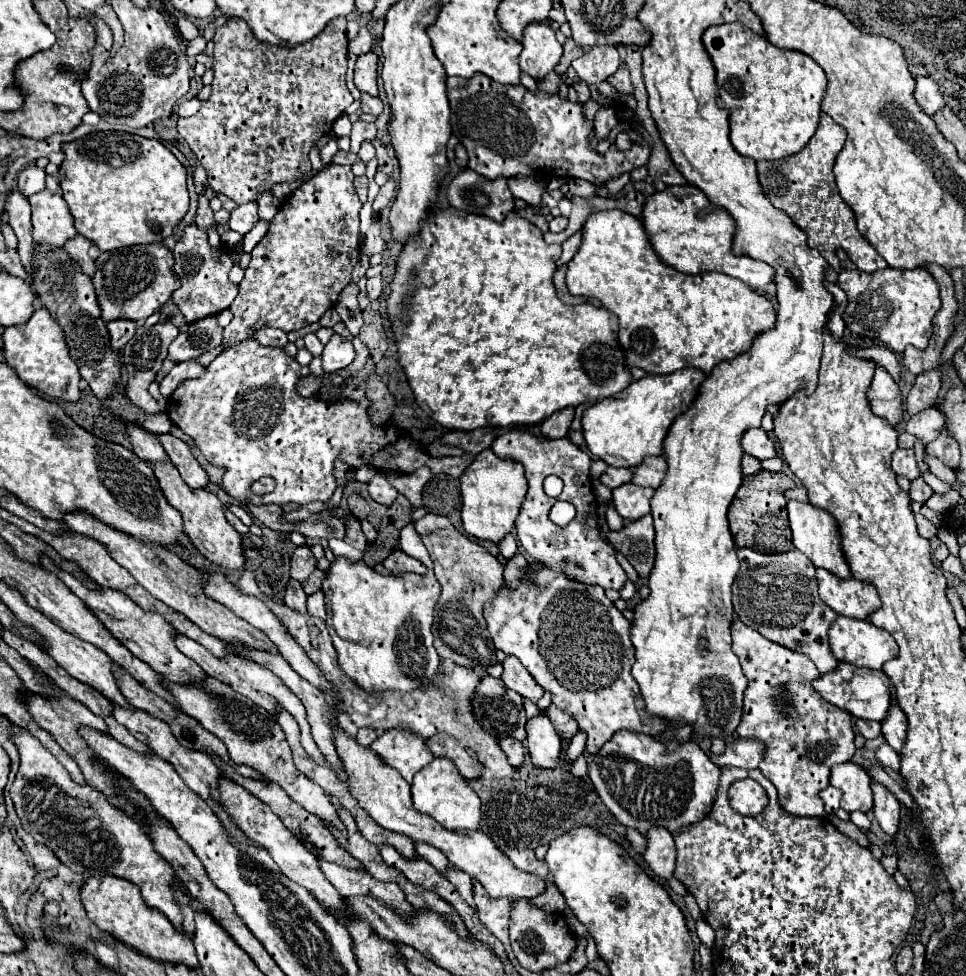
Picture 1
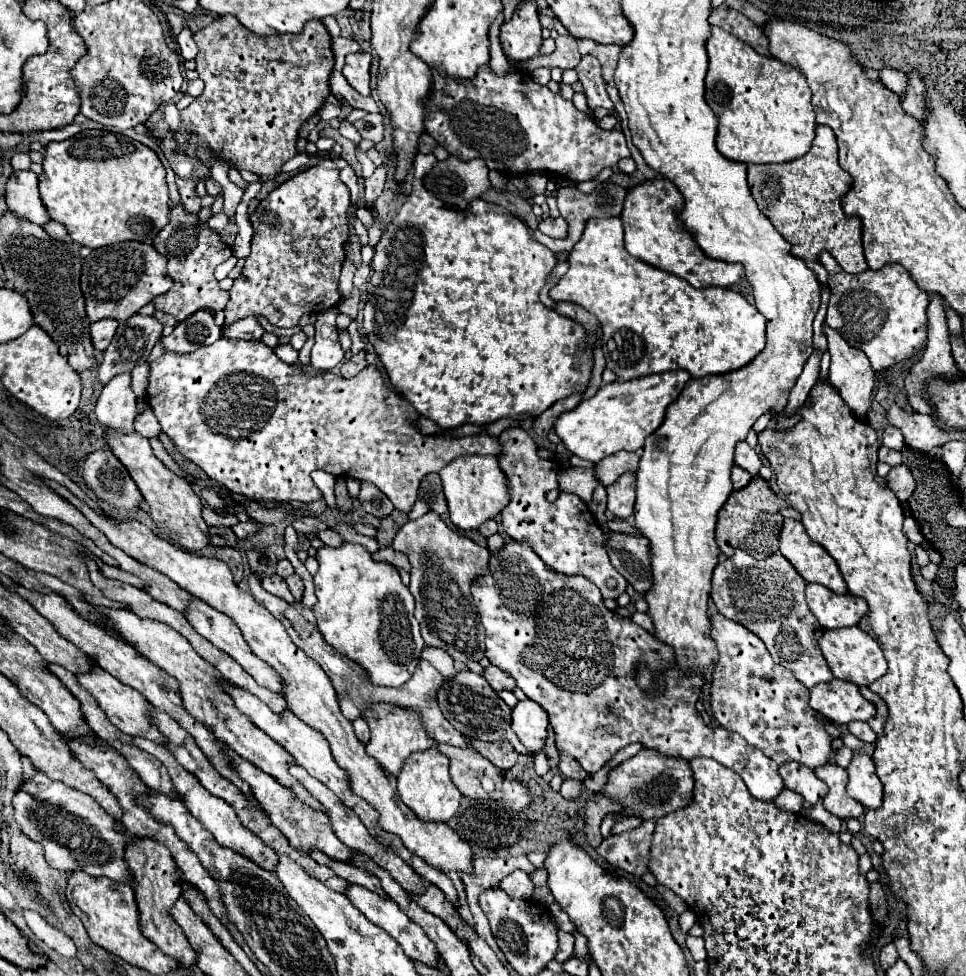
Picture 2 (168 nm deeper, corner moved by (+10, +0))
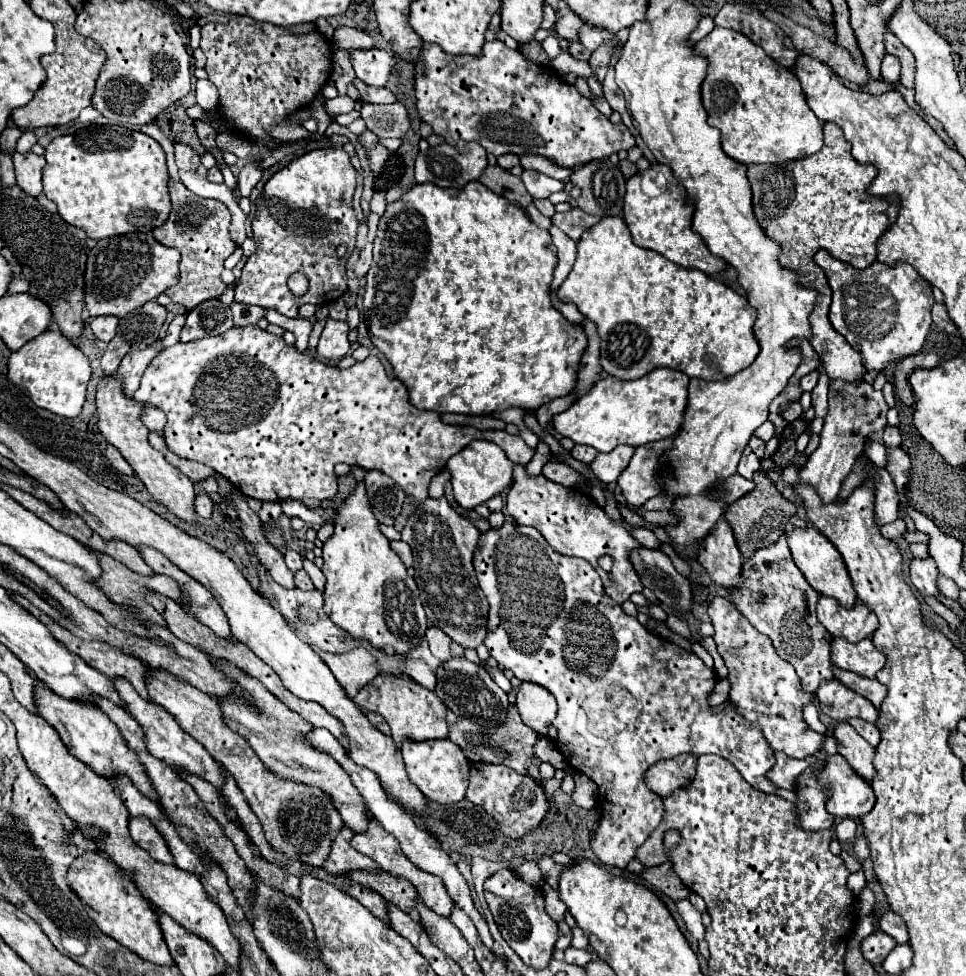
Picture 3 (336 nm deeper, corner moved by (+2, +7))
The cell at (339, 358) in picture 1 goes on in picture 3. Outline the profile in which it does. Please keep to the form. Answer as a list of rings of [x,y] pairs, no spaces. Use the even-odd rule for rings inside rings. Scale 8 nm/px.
[[[328,317],[326,327],[318,341],[318,355],[324,359],[342,359],[344,355],[348,355],[348,351],[350,351],[348,323]]]

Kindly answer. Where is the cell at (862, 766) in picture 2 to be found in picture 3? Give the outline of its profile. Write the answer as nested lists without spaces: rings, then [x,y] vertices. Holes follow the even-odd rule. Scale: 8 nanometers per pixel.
[[[840,723],[834,727],[834,737],[838,741],[838,753],[848,761],[848,765],[868,783],[872,783],[876,775],[874,767],[874,755],[876,747],[872,747],[868,741],[864,741],[854,727],[848,723]]]

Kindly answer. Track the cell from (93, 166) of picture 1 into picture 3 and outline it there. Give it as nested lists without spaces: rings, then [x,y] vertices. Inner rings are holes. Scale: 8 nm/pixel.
[[[118,125],[106,127],[86,127],[72,135],[62,135],[50,141],[46,147],[46,167],[44,167],[44,195],[58,205],[60,217],[86,231],[90,239],[104,239],[112,235],[122,235],[130,231],[152,233],[156,227],[164,225],[172,211],[168,193],[168,169],[164,149],[148,135],[130,131]]]

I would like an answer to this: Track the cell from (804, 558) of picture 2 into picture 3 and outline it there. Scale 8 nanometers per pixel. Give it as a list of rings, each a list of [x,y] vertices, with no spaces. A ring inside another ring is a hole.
[[[794,527],[788,533],[788,547],[792,551],[792,559],[796,561],[798,569],[804,573],[804,577],[808,579],[808,583],[818,593],[828,595],[828,597],[836,597],[840,601],[840,605],[844,605],[844,607],[852,607],[856,603],[856,593],[852,589],[848,569],[846,569],[840,553],[838,553],[838,549],[828,541],[826,535],[822,535],[814,527],[806,527],[806,529]]]

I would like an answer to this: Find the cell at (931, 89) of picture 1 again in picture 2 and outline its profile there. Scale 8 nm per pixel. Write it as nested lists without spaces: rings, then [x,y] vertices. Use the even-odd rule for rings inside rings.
[[[884,68],[884,70],[880,70],[880,82],[888,88],[888,90],[892,90],[894,94],[902,94],[904,92],[904,88],[906,88],[906,74],[904,72],[898,72],[898,70],[894,70],[894,68]]]

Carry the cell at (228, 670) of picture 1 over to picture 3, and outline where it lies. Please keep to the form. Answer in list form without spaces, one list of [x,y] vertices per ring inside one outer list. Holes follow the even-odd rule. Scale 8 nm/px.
[[[314,727],[312,731],[308,731],[308,733],[304,735],[304,739],[306,739],[314,749],[318,749],[318,751],[322,751],[322,753],[328,753],[330,757],[334,757],[334,759],[340,763],[340,767],[350,775],[354,787],[356,787],[356,789],[360,791],[360,795],[364,797],[368,811],[378,819],[378,823],[380,823],[390,835],[394,835],[394,837],[400,841],[400,847],[402,847],[402,851],[404,851],[404,855],[406,855],[418,869],[422,869],[422,871],[426,871],[426,873],[432,873],[432,875],[438,875],[438,877],[444,881],[444,887],[446,887],[448,895],[450,895],[450,897],[454,899],[454,903],[458,903],[458,905],[464,909],[464,913],[474,921],[474,925],[476,925],[476,929],[478,929],[478,933],[480,933],[484,945],[492,949],[494,939],[492,939],[492,935],[490,935],[490,931],[488,931],[486,921],[482,919],[482,915],[476,911],[476,907],[474,907],[474,903],[472,903],[468,883],[466,883],[466,879],[460,875],[458,867],[450,861],[448,853],[442,849],[442,845],[438,843],[438,839],[436,839],[434,835],[430,835],[422,825],[418,825],[406,811],[402,811],[402,807],[400,807],[398,803],[394,803],[394,801],[384,793],[384,789],[380,789],[382,785],[380,785],[380,779],[378,779],[378,775],[376,775],[374,771],[370,771],[370,769],[366,769],[366,767],[358,767],[354,761],[350,761],[348,755],[346,755],[346,751],[344,751],[344,747],[340,745],[340,741],[338,741],[330,731]]]

